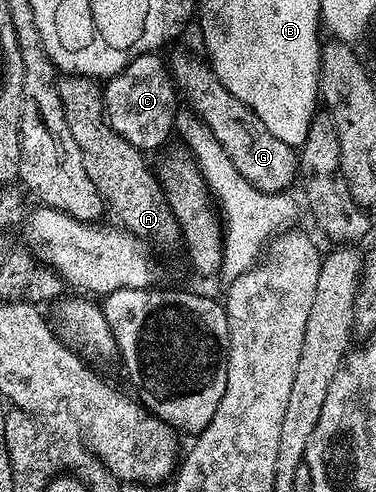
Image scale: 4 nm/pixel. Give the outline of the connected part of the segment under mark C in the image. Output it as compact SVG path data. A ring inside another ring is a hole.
M150 52L131 60L127 68L108 79L103 86L105 97L105 121L111 128L122 131L141 144L156 141L174 128L179 111L179 91L173 85L173 76L164 57Z

